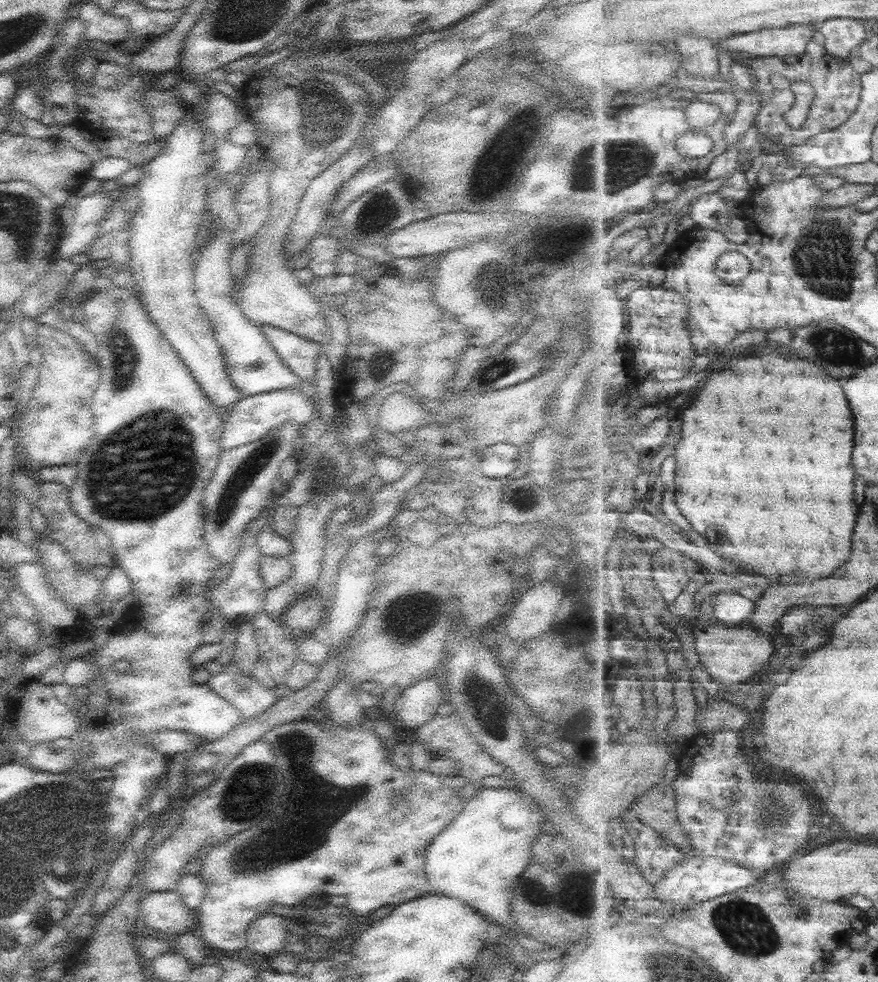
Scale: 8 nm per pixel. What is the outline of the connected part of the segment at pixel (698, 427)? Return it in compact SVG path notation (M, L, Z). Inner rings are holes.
M770 346L770 348L760 348L760 352L752 358L738 358L728 362L726 370L722 370L720 376L714 376L700 390L694 402L689 400L687 407L682 414L682 437L677 442L675 451L675 458L678 458L675 478L676 498L680 498L677 502L681 514L686 516L692 526L696 526L695 530L708 538L711 546L718 548L717 551L723 557L726 556L730 562L734 560L746 568L754 568L762 576L782 581L789 579L795 584L809 584L816 579L832 576L840 566L844 566L849 561L854 553L853 536L858 518L861 516L861 506L858 505L858 496L856 496L858 474L854 468L854 442L857 442L854 438L854 426L857 426L857 422L854 422L850 402L838 380L834 380L822 366L806 362L798 358L796 354Z

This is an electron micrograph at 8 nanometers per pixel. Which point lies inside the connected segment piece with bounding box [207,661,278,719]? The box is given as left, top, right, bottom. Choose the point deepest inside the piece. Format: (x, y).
(251, 695)

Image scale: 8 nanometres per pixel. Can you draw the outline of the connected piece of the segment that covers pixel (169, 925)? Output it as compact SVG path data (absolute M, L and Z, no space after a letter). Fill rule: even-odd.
M178 890L145 893L140 904L146 929L174 939L182 932L197 931L198 912L188 908Z

